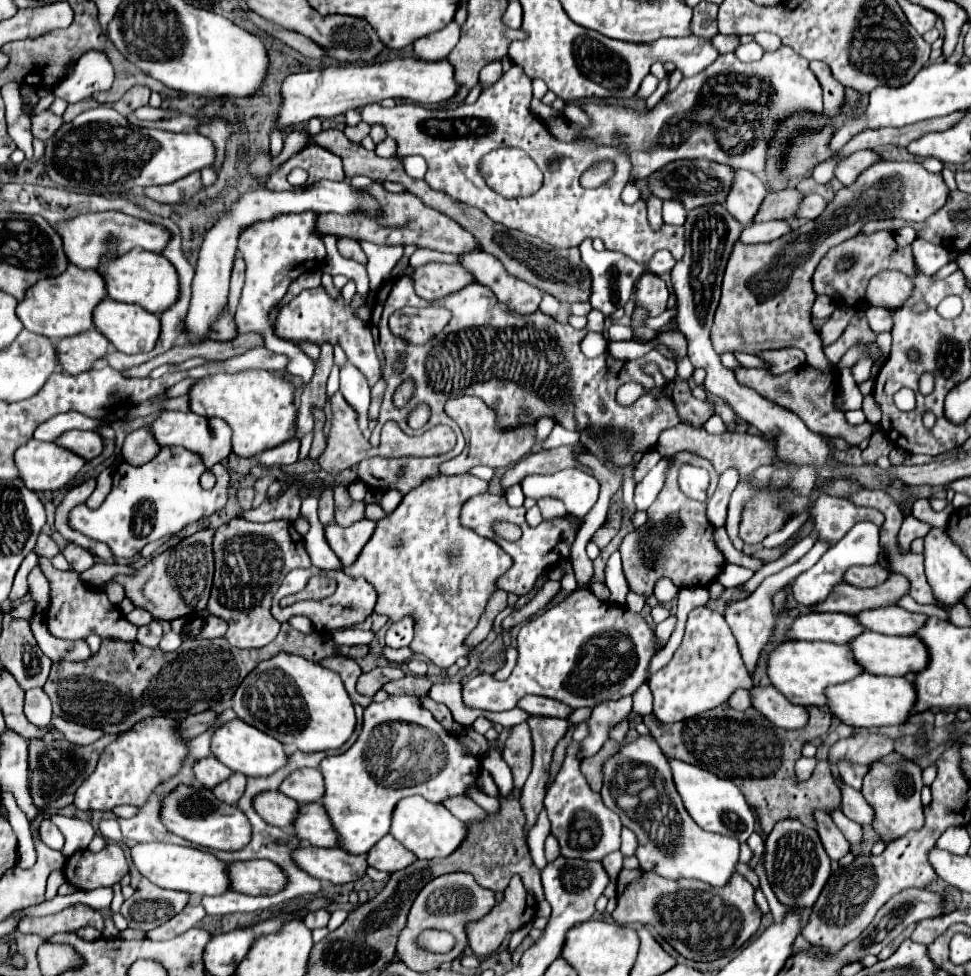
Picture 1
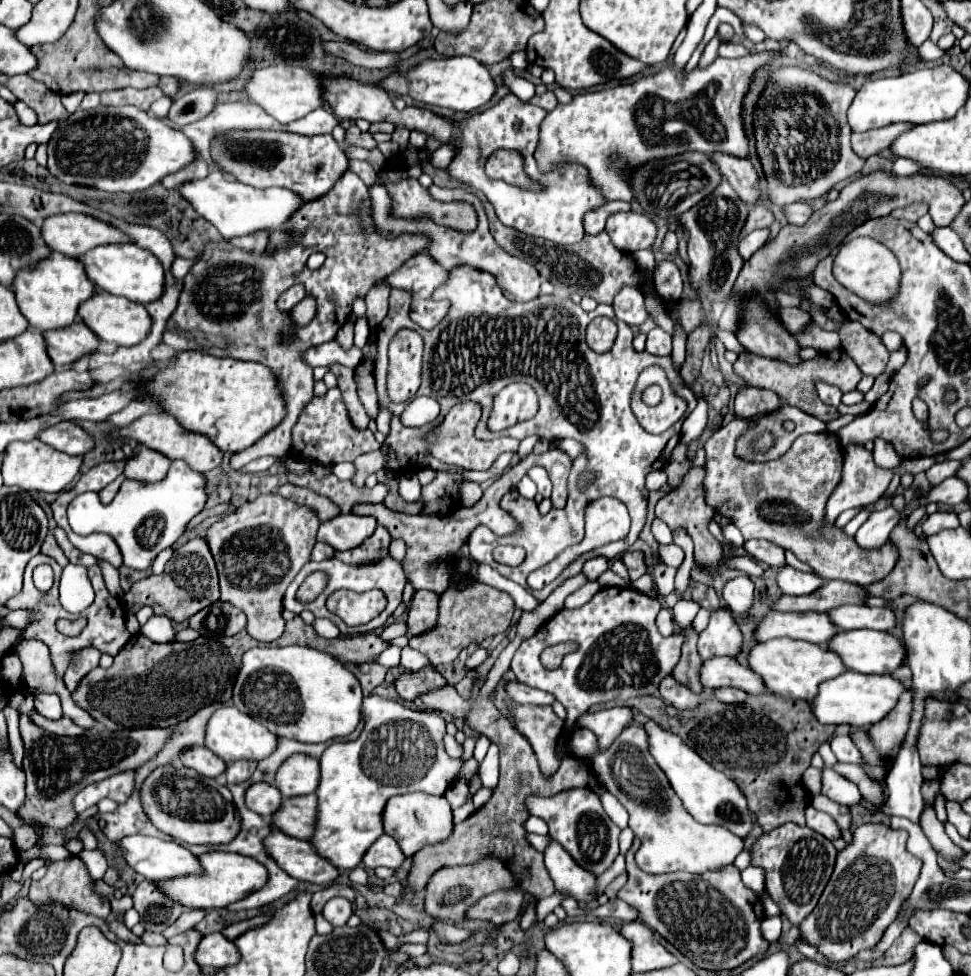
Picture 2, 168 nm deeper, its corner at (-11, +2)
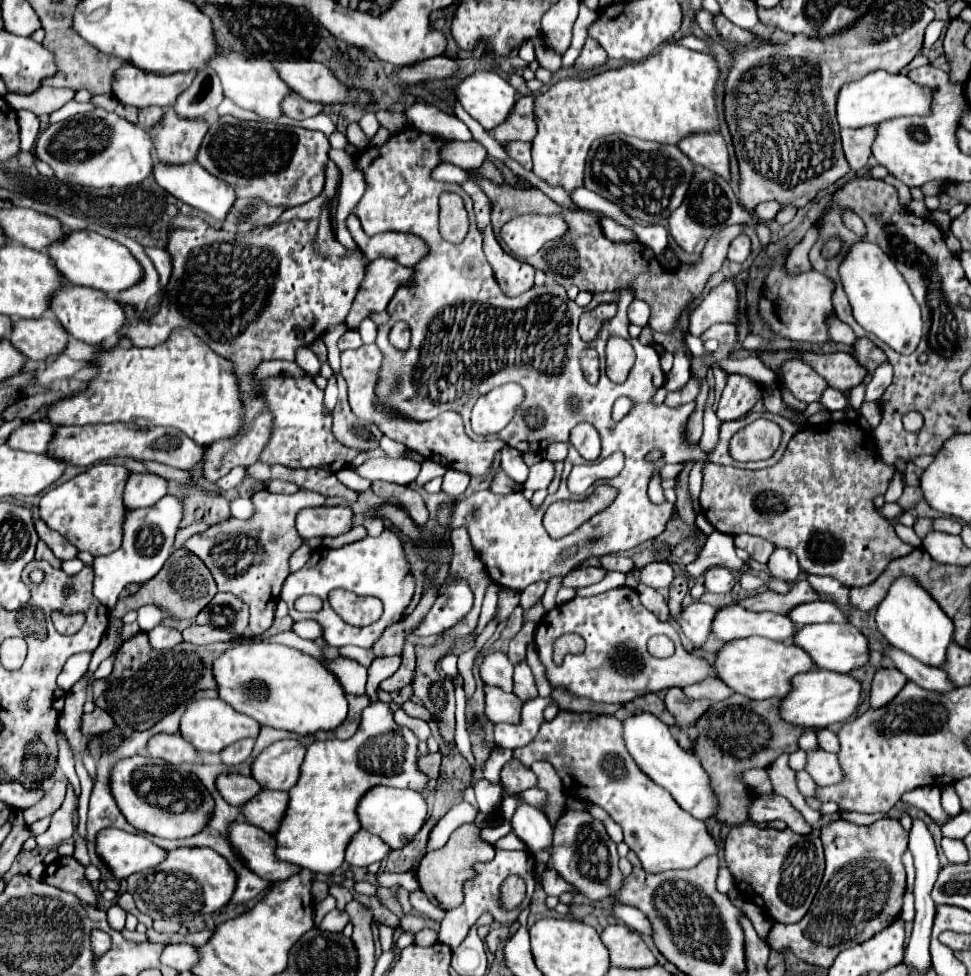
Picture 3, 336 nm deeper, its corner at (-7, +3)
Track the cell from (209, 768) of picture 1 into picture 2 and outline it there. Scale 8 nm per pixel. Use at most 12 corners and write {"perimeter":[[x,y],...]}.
{"perimeter":[[207,747],[183,751],[181,761],[205,777],[219,777],[227,763]]}

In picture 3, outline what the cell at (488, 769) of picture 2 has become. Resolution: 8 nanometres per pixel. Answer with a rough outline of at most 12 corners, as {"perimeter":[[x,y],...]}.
{"perimeter":[[475,782],[481,812],[495,812],[503,800],[501,786]]}

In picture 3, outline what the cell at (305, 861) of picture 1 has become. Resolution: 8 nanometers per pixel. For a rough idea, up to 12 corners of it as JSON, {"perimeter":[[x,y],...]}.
{"perimeter":[[235,820],[227,838],[247,868],[267,882],[301,870],[273,858],[273,838]]}

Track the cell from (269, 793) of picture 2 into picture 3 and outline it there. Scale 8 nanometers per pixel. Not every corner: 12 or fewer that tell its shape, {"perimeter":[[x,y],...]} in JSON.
{"perimeter":[[219,774],[215,786],[223,800],[241,808],[261,786],[253,776]]}

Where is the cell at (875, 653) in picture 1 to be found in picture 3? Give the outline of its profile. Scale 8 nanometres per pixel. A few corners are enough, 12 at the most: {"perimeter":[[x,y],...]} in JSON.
{"perimeter":[[807,624],[793,644],[821,670],[847,674],[869,660],[851,624]]}

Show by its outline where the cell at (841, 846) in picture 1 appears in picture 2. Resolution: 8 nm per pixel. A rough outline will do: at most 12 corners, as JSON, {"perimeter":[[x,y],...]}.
{"perimeter":[[809,805],[807,825],[835,841],[841,837],[837,821],[831,815]]}

